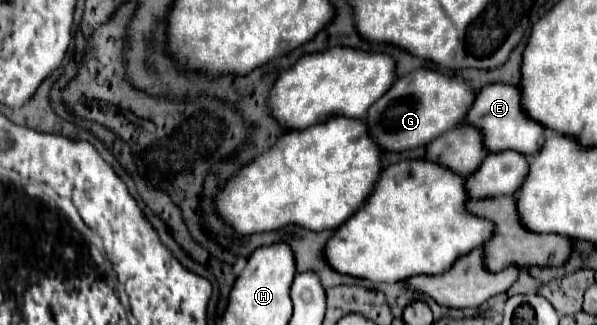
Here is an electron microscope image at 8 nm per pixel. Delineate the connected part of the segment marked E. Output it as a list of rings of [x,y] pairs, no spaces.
[[[491,84],[485,86],[477,94],[477,104],[473,104],[473,112],[469,112],[467,122],[477,120],[477,124],[485,124],[487,136],[485,144],[489,144],[489,152],[499,152],[499,150],[517,150],[523,154],[529,154],[531,158],[537,156],[541,144],[539,140],[543,138],[545,126],[535,122],[521,106],[521,88],[511,86],[511,84]]]

